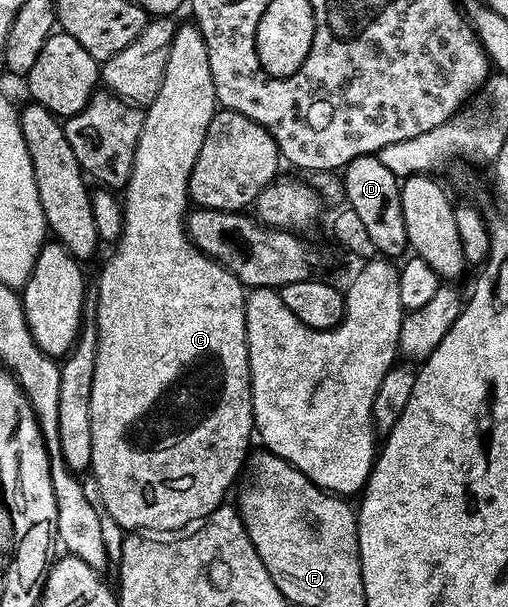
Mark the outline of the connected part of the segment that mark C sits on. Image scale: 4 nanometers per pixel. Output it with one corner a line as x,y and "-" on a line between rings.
193,24
187,26
179,25
174,31
174,43
170,49
170,59
166,65
166,75
162,77
160,84
160,92
156,92
156,100
152,100
145,107
144,113
146,119
142,125
140,132
140,140
136,144
136,152
134,153
134,163
132,164
132,172
130,179
127,180
124,187
124,201
122,202
122,234
118,237
116,245
113,247
114,255
107,260
102,266
102,275
98,278
98,315
96,321
98,324
98,351
94,359
96,360
96,372
92,376
92,392
90,393
90,403
92,404
92,460
90,461
90,470
94,474
94,482
98,485
98,498
101,509
104,511
105,517
110,518
118,526
123,526
126,532
154,532
150,530
178,530
174,532
182,532
187,528
193,527
195,524
201,523
210,517
210,513
218,509
227,501
226,493
230,490
230,485
234,482
234,477
238,473
243,473
244,463
248,458
250,446
250,434
255,433
254,429
254,399
250,397
250,361
248,360
248,348
246,347
246,295
247,287
242,285
242,281
238,279
231,270
227,270
221,262
209,258
207,254
196,249
194,243
191,242
189,234
186,232
185,217
188,213
188,195
190,192
190,177
192,176
192,168
196,164
196,156
200,156
200,148
204,144
204,136
208,132
208,124
212,120
212,116
216,113
216,99
214,97
214,85
212,84
212,68
208,64
209,49
204,44
202,33
198,31
198,27

